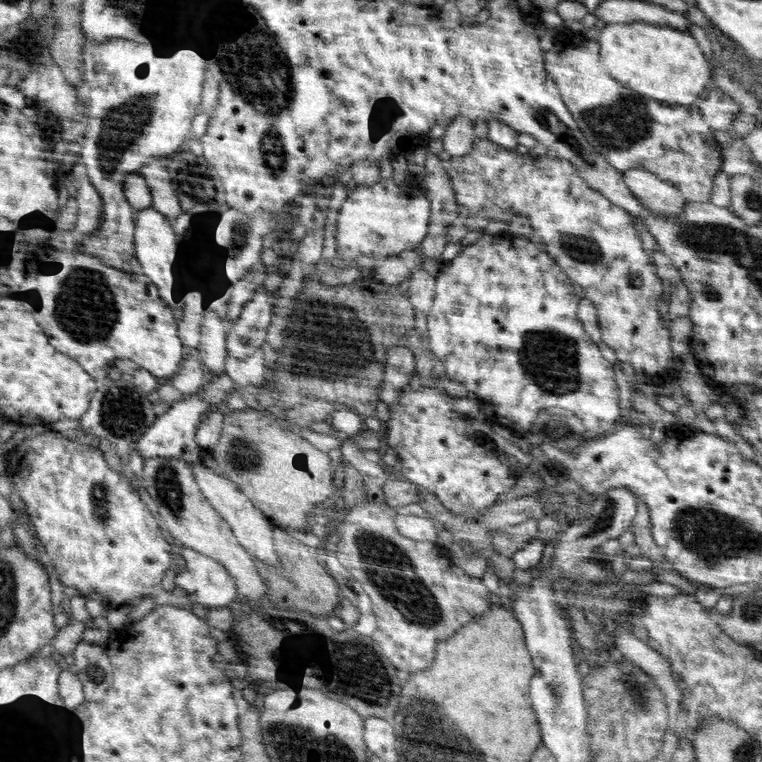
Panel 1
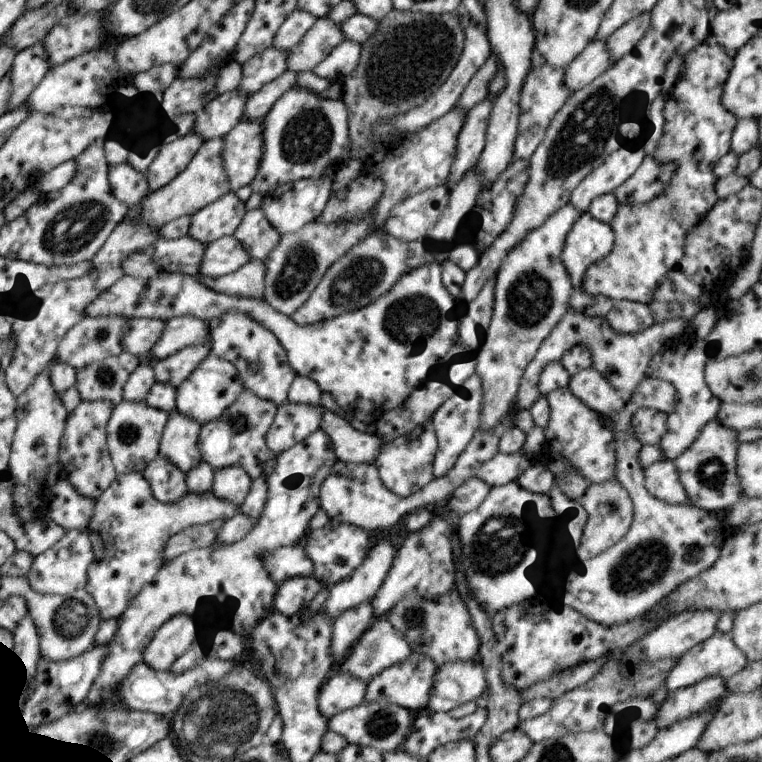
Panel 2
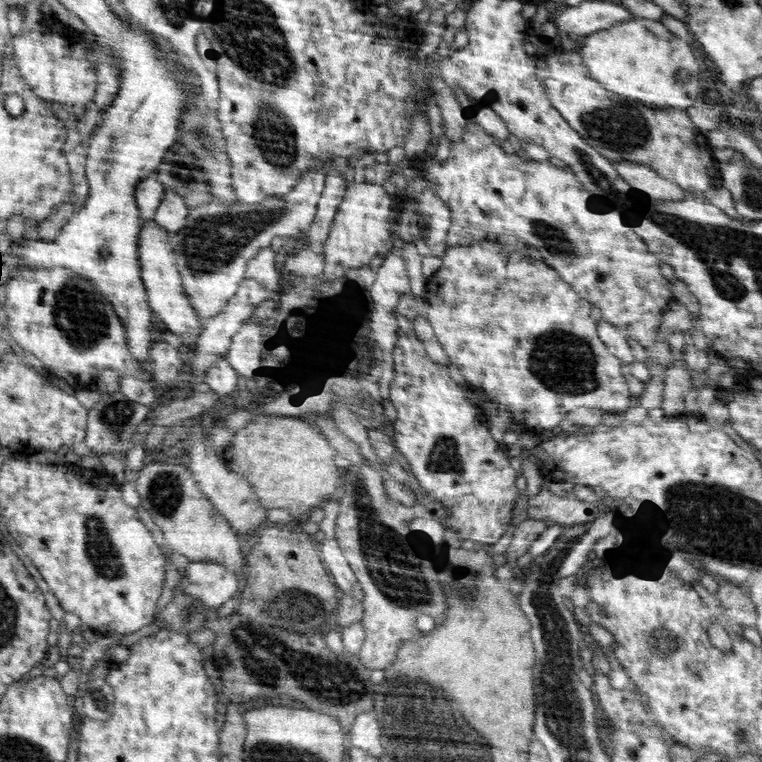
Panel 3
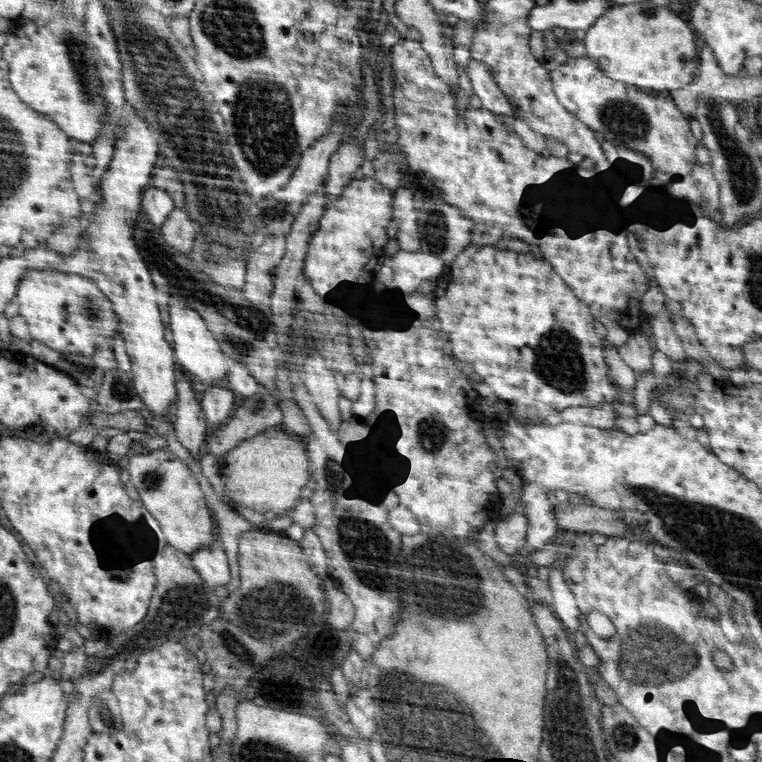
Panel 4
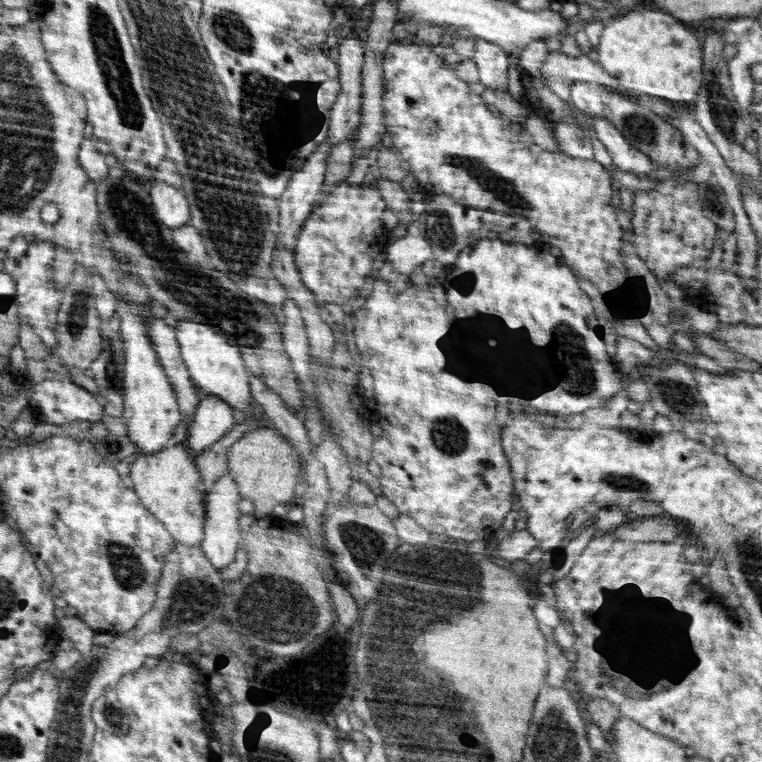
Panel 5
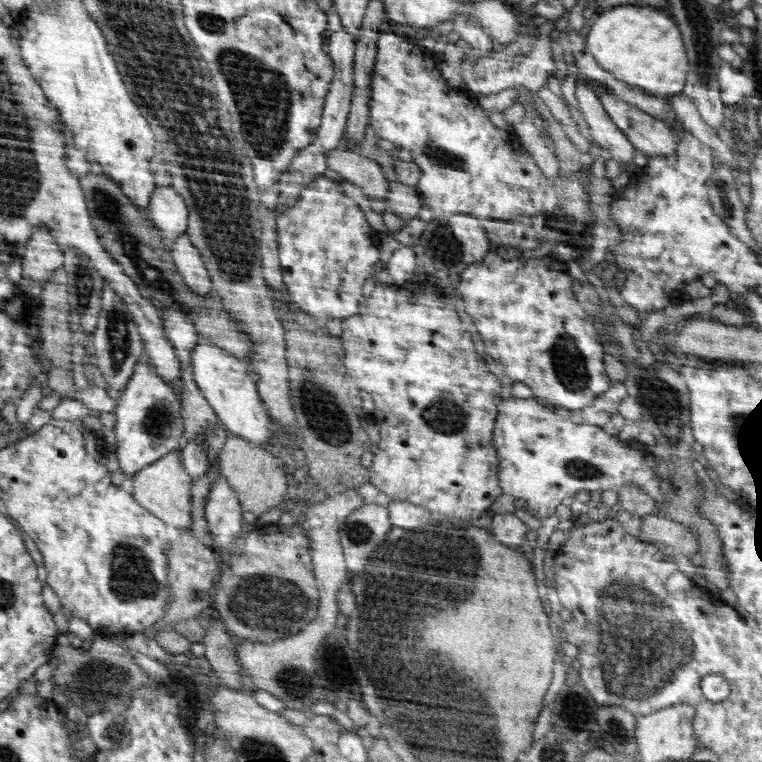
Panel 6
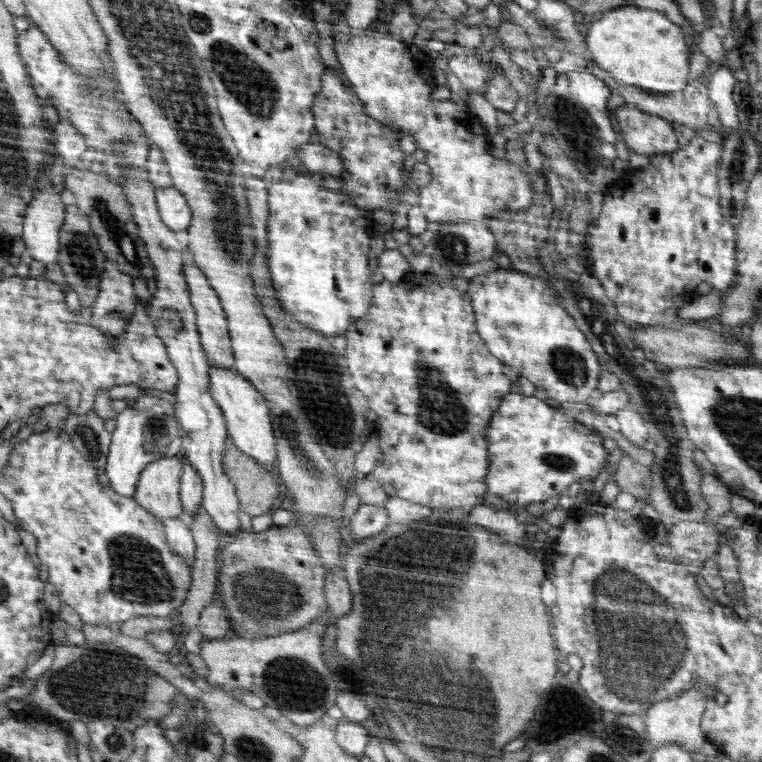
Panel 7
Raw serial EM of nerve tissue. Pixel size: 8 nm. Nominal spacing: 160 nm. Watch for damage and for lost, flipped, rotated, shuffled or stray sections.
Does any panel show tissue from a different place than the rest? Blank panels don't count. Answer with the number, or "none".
2

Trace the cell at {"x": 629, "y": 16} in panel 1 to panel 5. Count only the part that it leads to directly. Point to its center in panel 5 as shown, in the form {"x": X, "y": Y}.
{"x": 501, "y": 22}

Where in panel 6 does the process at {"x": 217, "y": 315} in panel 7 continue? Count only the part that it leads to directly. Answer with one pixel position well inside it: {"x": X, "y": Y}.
{"x": 188, "y": 259}

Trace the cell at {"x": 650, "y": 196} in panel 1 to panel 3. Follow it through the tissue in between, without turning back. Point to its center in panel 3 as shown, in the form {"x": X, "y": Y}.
{"x": 640, "y": 178}

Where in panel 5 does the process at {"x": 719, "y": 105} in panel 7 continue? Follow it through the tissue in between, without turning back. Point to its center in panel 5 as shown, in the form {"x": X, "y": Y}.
{"x": 755, "y": 45}

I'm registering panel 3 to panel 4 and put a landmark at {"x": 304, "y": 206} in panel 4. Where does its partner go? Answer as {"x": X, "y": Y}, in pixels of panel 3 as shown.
{"x": 307, "y": 206}

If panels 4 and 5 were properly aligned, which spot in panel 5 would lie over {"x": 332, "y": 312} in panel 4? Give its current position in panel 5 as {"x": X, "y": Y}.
{"x": 339, "y": 302}

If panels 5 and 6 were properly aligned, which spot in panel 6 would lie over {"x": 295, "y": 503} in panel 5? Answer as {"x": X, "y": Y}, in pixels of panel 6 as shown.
{"x": 293, "y": 510}

